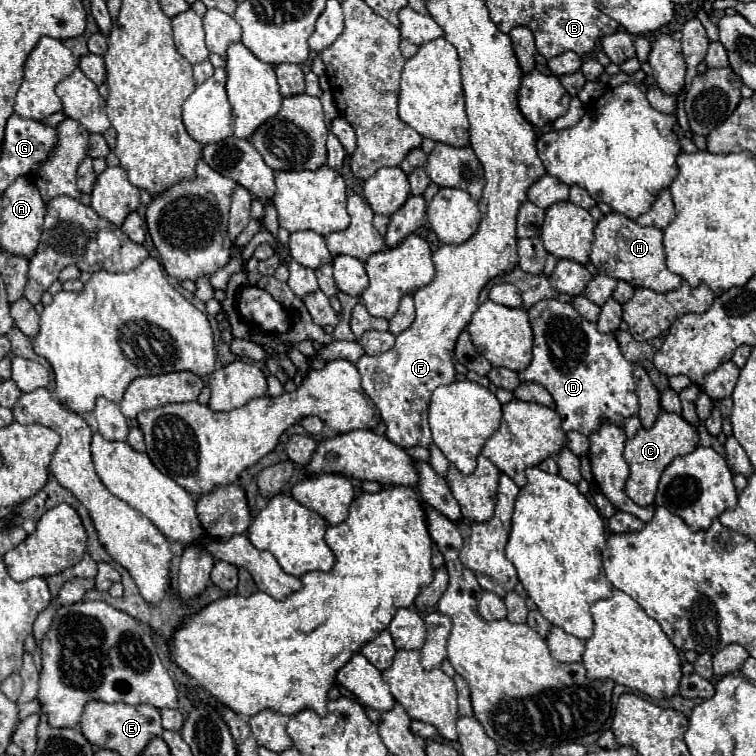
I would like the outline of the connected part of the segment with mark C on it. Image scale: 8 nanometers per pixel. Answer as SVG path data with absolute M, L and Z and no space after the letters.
M660 412L656 424L650 430L640 430L634 438L626 440L626 448L624 448L624 460L630 466L630 476L626 480L624 492L638 504L638 506L650 506L654 502L656 496L656 488L658 488L658 480L664 472L664 468L682 454L690 454L694 448L698 446L698 434L694 430L694 426L690 426L680 414L672 414L672 412Z

